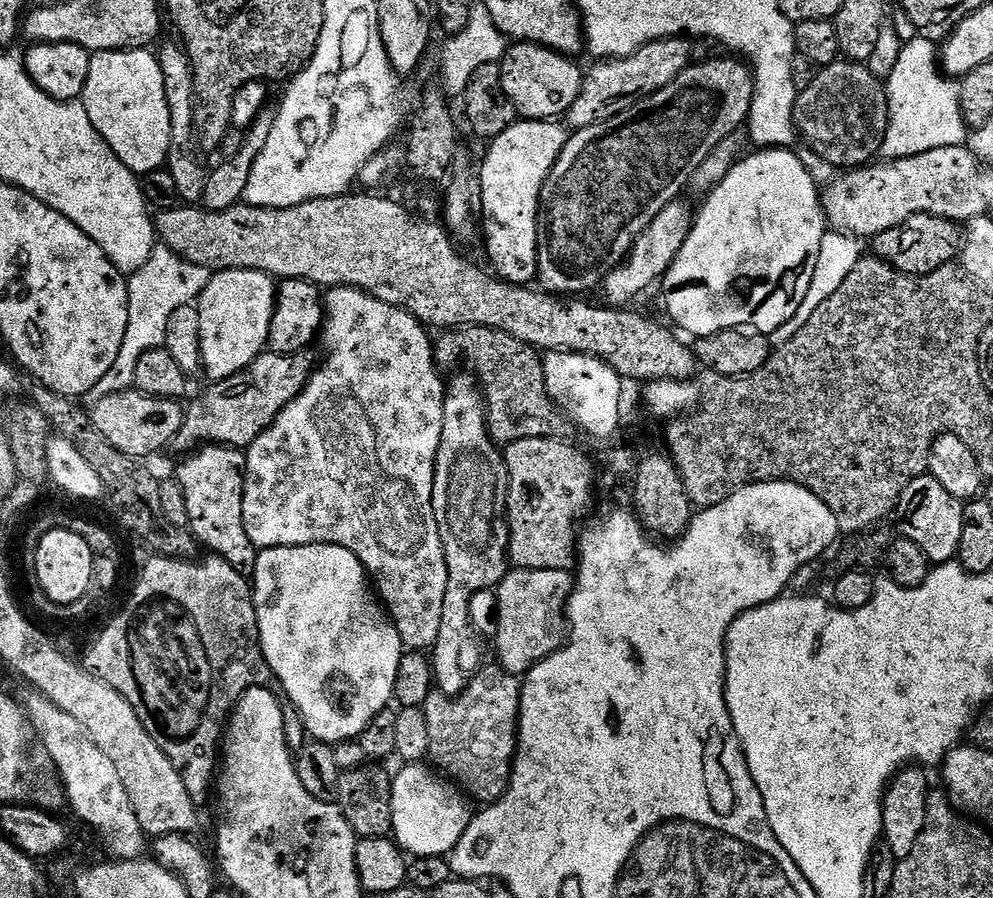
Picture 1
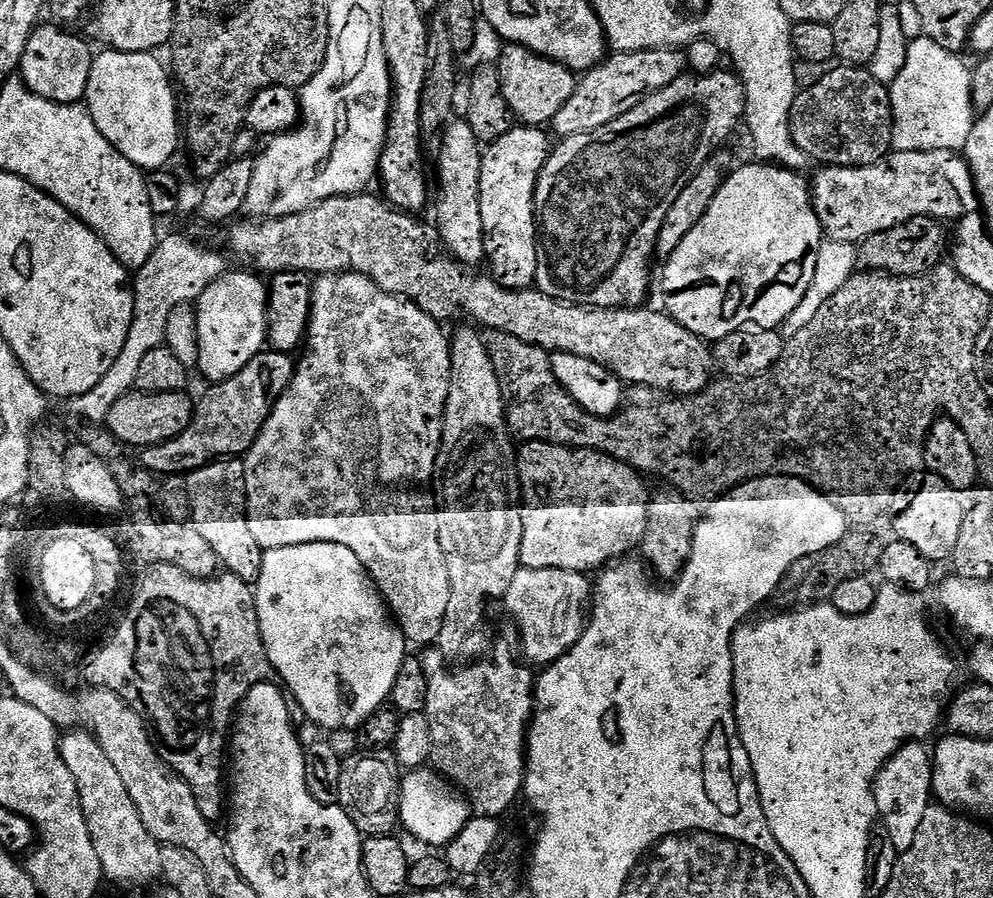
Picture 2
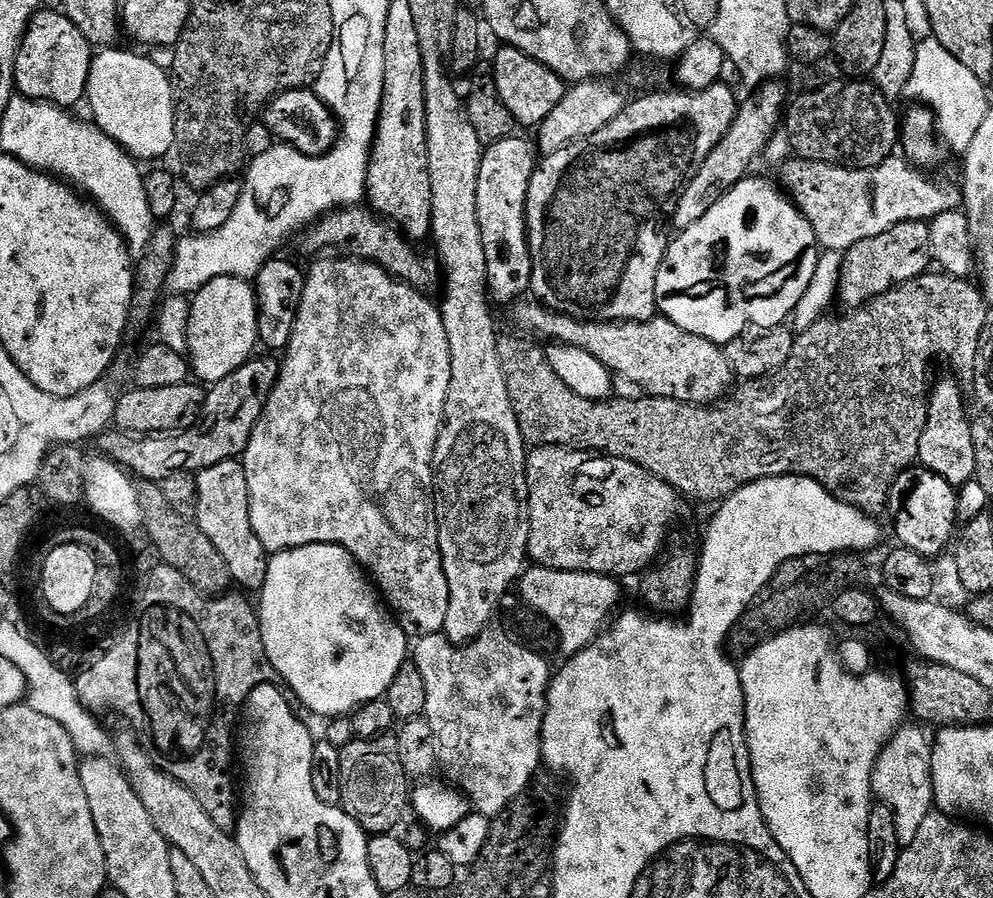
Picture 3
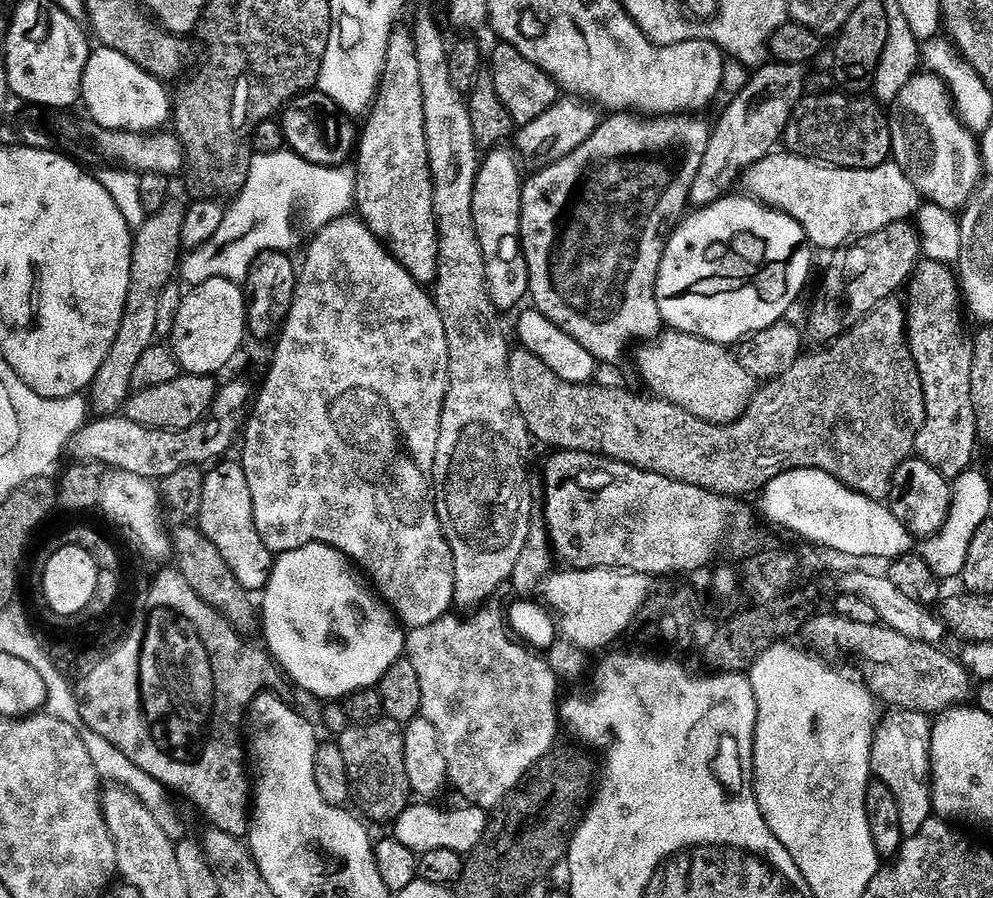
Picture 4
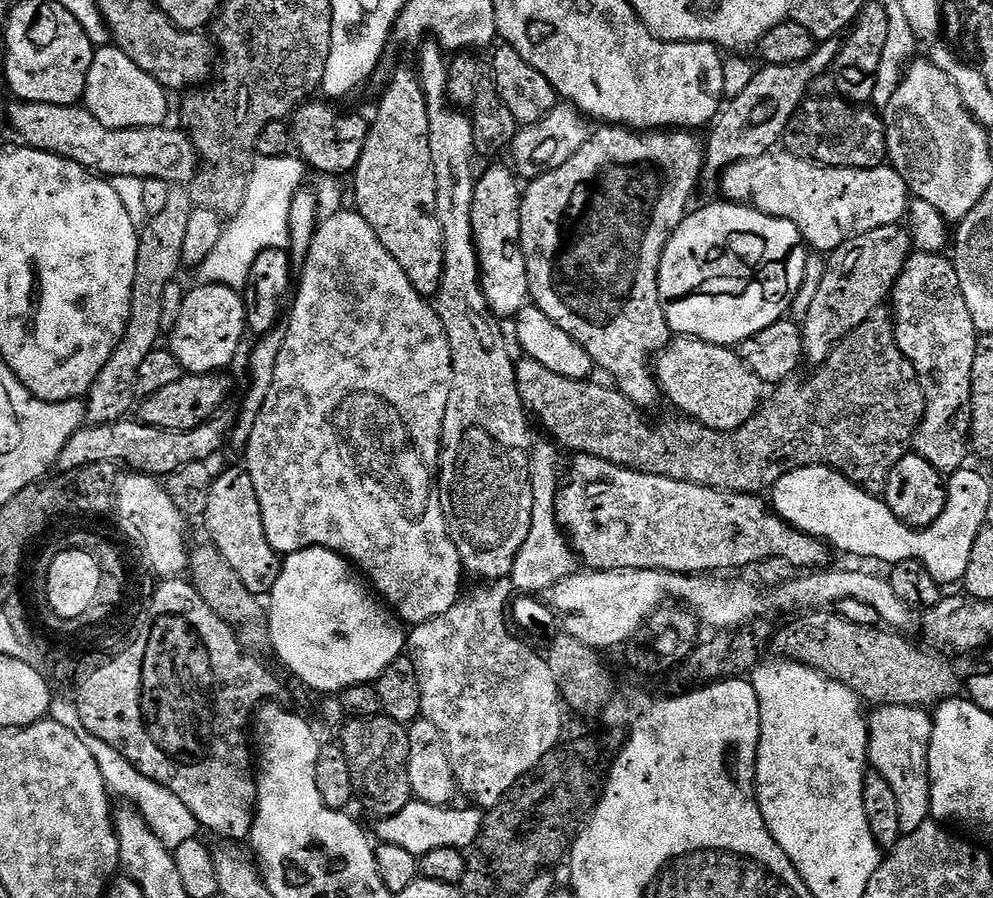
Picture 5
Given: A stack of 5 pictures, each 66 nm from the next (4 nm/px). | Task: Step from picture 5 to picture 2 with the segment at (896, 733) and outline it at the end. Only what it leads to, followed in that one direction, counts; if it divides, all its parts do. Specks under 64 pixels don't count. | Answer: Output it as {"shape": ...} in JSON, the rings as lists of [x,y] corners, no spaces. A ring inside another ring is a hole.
{"shape":[[[920,742],[904,744],[882,766],[872,785],[876,810],[882,827],[890,834],[890,842],[894,842],[897,853],[910,850],[914,846],[914,838],[918,834],[918,826],[922,826],[922,814],[926,814],[929,804],[933,803],[932,761],[933,753],[924,749]]]}

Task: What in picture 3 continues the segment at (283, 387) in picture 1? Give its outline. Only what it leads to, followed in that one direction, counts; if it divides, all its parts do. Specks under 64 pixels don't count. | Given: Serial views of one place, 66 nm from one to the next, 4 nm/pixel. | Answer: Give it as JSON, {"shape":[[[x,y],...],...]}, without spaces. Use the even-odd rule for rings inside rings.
{"shape":[[[264,354],[261,360],[247,360],[241,368],[234,370],[234,374],[207,389],[203,413],[188,431],[135,437],[127,432],[109,430],[99,437],[99,451],[140,482],[161,482],[178,471],[198,473],[223,460],[243,457],[250,434],[254,434],[254,426],[258,426],[258,418],[262,418],[262,410],[279,373],[280,360],[271,355]]]}

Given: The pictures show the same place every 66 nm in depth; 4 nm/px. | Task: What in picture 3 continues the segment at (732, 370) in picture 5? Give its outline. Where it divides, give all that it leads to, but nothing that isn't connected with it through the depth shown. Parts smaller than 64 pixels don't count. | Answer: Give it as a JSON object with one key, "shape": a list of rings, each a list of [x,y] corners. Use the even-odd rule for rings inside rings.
{"shape":[[[528,302],[517,303],[511,309],[512,320],[521,328],[517,328],[521,333],[541,341],[548,340],[586,350],[594,354],[598,362],[605,364],[613,377],[620,379],[621,376],[629,380],[648,396],[661,396],[683,404],[712,406],[723,401],[733,391],[732,364],[724,357],[723,347],[698,334],[682,330],[682,326],[662,315],[657,314],[651,320],[642,322],[585,322],[555,312],[552,308],[545,308],[539,302],[524,303]]]}

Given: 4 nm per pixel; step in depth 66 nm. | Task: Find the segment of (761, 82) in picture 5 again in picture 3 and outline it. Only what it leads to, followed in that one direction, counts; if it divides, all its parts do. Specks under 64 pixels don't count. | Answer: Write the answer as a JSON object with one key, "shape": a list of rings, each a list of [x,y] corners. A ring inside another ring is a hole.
{"shape":[[[774,79],[759,85],[753,91],[756,93],[745,104],[743,101],[737,107],[730,130],[726,130],[722,142],[718,142],[718,146],[714,146],[714,150],[706,154],[706,162],[700,164],[686,190],[682,190],[682,198],[678,198],[670,221],[671,227],[677,233],[685,232],[687,228],[694,226],[694,222],[699,222],[706,215],[706,210],[714,206],[714,202],[722,199],[739,180],[745,179],[751,173],[748,171],[751,170],[752,163],[762,156],[772,143],[776,127],[779,124],[781,127],[782,117],[790,100],[790,95],[788,96],[787,90],[780,83],[779,79]]]}

